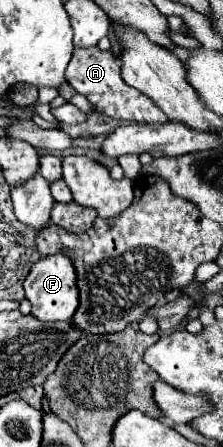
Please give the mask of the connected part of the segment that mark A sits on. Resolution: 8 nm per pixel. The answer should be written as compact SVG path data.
M97 45L87 49L75 49L65 71L65 77L77 93L85 95L93 107L111 119L121 121L137 121L137 123L165 123L167 115L151 101L147 95L129 87L121 77L121 61L113 55L113 51L101 51Z

